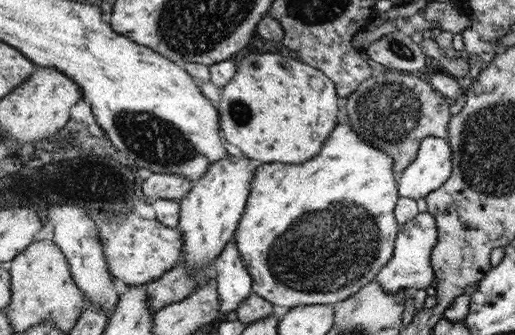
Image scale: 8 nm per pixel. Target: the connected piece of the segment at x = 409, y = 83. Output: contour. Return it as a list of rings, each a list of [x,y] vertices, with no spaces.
[[[407,72],[374,73],[347,97],[344,111],[345,117],[349,117],[351,125],[366,141],[395,159],[395,169],[399,173],[409,167],[426,137],[449,137],[451,115],[447,101],[439,90],[431,91],[431,85],[425,83],[425,79],[407,75]]]

